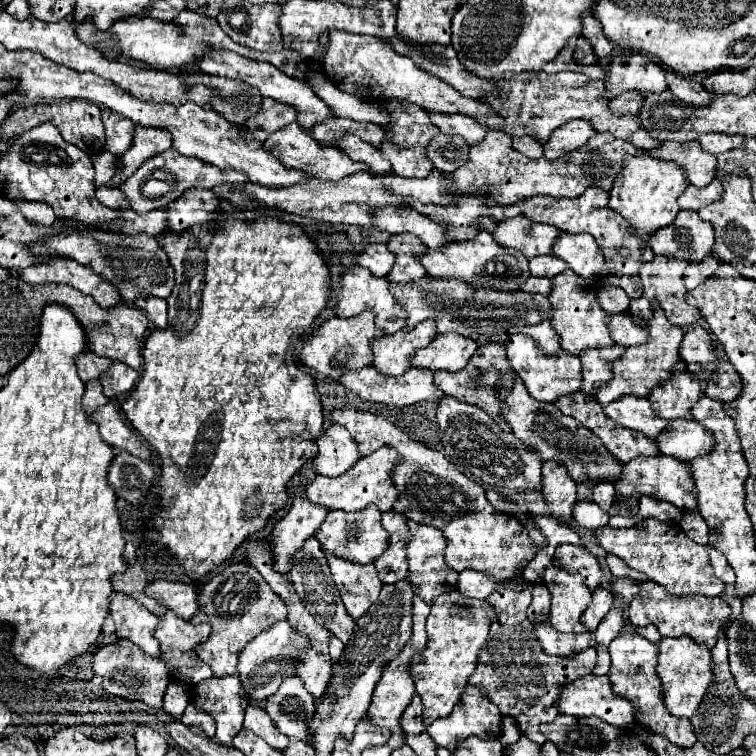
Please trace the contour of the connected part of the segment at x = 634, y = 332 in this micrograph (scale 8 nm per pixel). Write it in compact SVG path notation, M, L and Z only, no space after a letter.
M623 312L623 314L615 314L615 316L609 316L609 332L611 332L611 338L615 340L615 344L621 344L621 346L637 346L645 340L645 332L633 324L631 320L631 314L629 312Z

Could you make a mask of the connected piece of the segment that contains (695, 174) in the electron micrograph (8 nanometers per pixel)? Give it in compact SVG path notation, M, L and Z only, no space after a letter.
M665 142L657 148L647 150L653 158L675 162L685 170L685 178L693 186L705 186L713 180L713 172L717 168L717 158L713 154L707 154L701 150L699 142L689 144L677 144L677 142Z

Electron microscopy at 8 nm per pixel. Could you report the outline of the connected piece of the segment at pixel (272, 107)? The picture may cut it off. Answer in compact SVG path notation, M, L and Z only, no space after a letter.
M263 98L261 112L257 114L257 118L249 120L249 124L245 124L245 128L249 128L249 132L253 132L253 136L257 136L257 140L263 142L269 134L281 130L283 126L287 126L295 120L297 120L297 112L293 112L293 108L289 108L281 102Z

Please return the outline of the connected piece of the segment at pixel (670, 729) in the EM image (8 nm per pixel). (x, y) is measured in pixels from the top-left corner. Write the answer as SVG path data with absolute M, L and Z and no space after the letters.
M629 632L629 634L617 636L609 644L609 654L611 654L611 668L609 668L607 676L611 682L613 694L631 702L635 722L649 728L657 736L661 736L661 738L677 744L677 746L691 748L697 740L693 734L691 722L687 718L671 716L669 712L665 712L665 706L661 704L661 680L657 680L657 672L655 672L657 646L649 640L645 640L643 636Z

